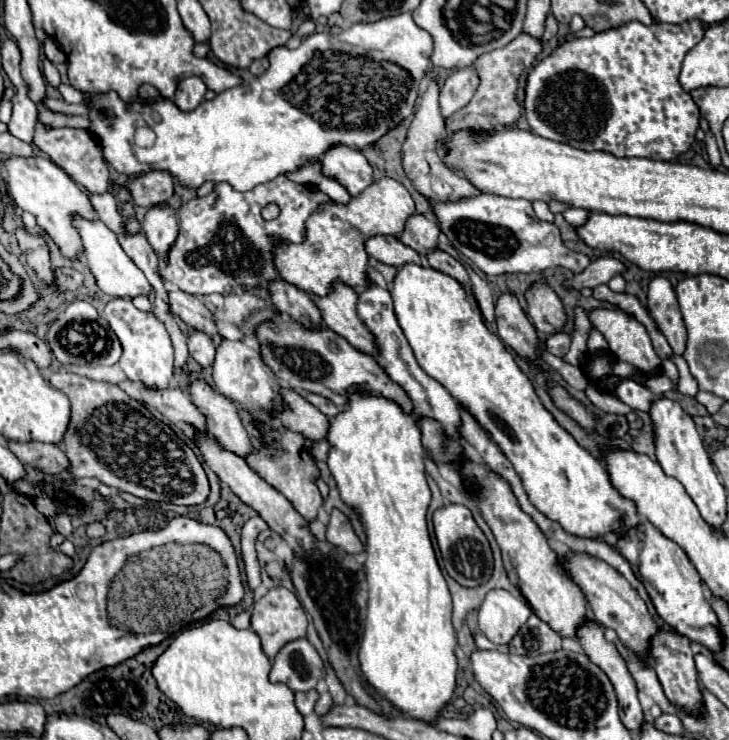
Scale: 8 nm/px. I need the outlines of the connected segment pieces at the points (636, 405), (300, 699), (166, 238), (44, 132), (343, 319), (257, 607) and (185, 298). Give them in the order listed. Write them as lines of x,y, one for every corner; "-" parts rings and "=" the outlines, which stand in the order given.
623,380
617,386
617,396
627,406
631,406
633,410
639,410
639,412
649,412
651,404
657,400
657,396
649,388
641,386
641,384
633,382
633,380
=
317,690
297,692
297,694
295,694
295,704
297,704
299,712
301,712
303,716
307,716
307,714
311,714
311,712
313,712
313,706
315,706
317,698
319,698
319,692
317,692
=
157,204
149,208
141,226
151,248
157,252
157,256
165,258
165,252
169,252
179,228
173,208
169,208
167,204
=
37,122
35,128
35,146
47,154
57,166
61,166
75,184
83,186
91,194
105,194
109,188
109,170
107,162
103,158
101,146
95,142
95,138
89,134
89,130
75,130
75,128
41,128
41,122
=
333,282
331,292
325,296
313,296
313,302
321,312
325,326
341,334
357,350
373,354
373,336
369,336
369,332
365,332
365,324
357,320
357,290
355,288
343,282
=
273,588
265,596
255,600
255,604
251,608
251,628
261,638
263,652
269,658
275,658
275,654
287,642
297,640
297,638
305,638
307,616
305,616
305,610
301,608
301,604
299,604
299,600
297,600
297,596
293,592
289,592
287,588
=
171,288
169,290
169,306
171,306
171,312
177,314
191,328
199,328
199,330
219,338
219,332
211,320
209,308
197,296
191,296
187,292

